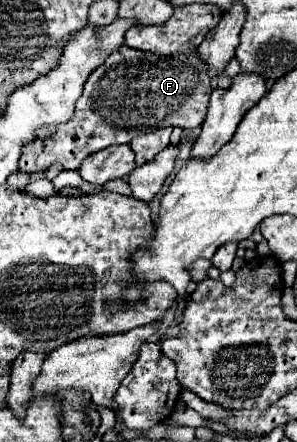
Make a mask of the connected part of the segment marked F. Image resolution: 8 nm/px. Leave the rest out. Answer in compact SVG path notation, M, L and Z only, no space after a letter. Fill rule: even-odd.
M122 46L86 80L84 92L76 102L76 116L68 124L60 124L56 136L26 144L20 170L44 174L54 162L60 162L64 170L78 170L86 156L114 144L130 144L132 138L156 128L180 126L184 130L196 130L206 118L210 94L208 66L196 52L148 62L146 52Z

